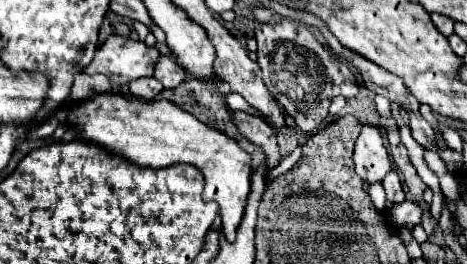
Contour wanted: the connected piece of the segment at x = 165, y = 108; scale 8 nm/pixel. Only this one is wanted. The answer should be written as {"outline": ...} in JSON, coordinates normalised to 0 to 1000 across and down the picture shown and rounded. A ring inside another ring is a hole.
{"outline":[[[203,352],[186,390],[156,390],[148,413],[148,466],[169,489],[186,534],[251,580],[289,625],[336,640],[370,617],[400,617],[422,633],[439,678],[433,754],[469,769],[478,883],[486,913],[503,913],[503,875],[520,830],[533,739],[537,587],[525,580],[495,519],[443,481],[409,428],[353,375],[315,390],[263,352]]]}

